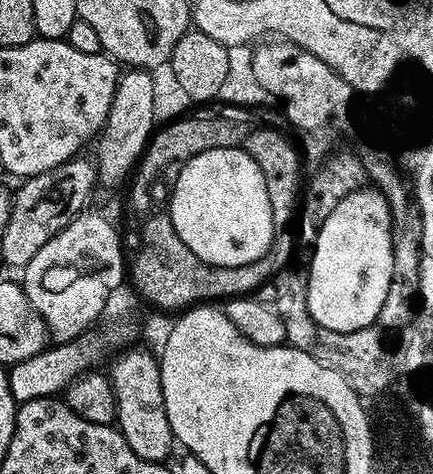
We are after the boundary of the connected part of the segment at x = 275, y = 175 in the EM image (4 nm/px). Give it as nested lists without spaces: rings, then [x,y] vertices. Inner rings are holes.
[[[259,127],[248,130],[245,140],[245,149],[253,161],[257,161],[257,169],[261,169],[261,177],[265,177],[265,190],[269,193],[269,209],[273,209],[273,225],[276,227],[275,236],[270,249],[260,257],[261,262],[275,259],[271,263],[271,276],[278,274],[288,266],[291,259],[291,245],[293,249],[293,235],[283,231],[283,227],[292,226],[297,215],[297,204],[301,199],[301,181],[299,185],[299,167],[301,168],[301,155],[296,144],[290,138],[286,139],[279,131],[271,127]]]

